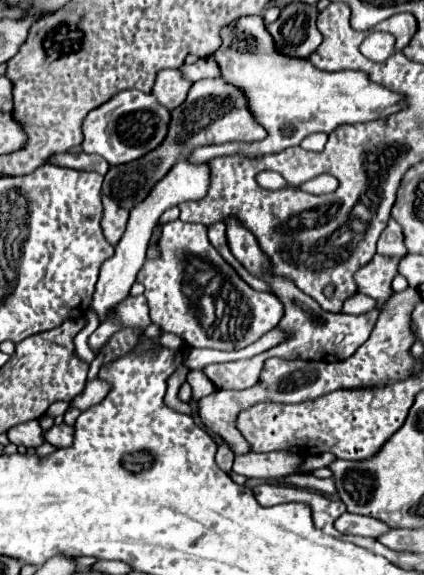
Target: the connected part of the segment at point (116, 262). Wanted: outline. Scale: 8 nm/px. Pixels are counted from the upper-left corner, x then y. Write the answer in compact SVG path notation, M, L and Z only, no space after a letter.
M179 161L149 193L149 197L145 199L145 203L139 203L131 213L129 213L129 223L127 223L127 231L121 237L121 241L115 247L115 255L111 259L107 259L101 267L99 273L99 281L97 281L97 289L93 295L93 303L91 307L101 315L101 321L105 319L105 315L109 313L109 307L121 303L121 299L125 299L129 295L131 285L137 281L137 273L141 271L141 267L145 265L145 251L147 251L147 243L151 239L151 231L155 227L155 223L159 221L161 213L169 207L175 207L183 201L191 201L191 199L201 199L207 193L209 187L209 167L207 163L203 165L189 165L185 161Z

